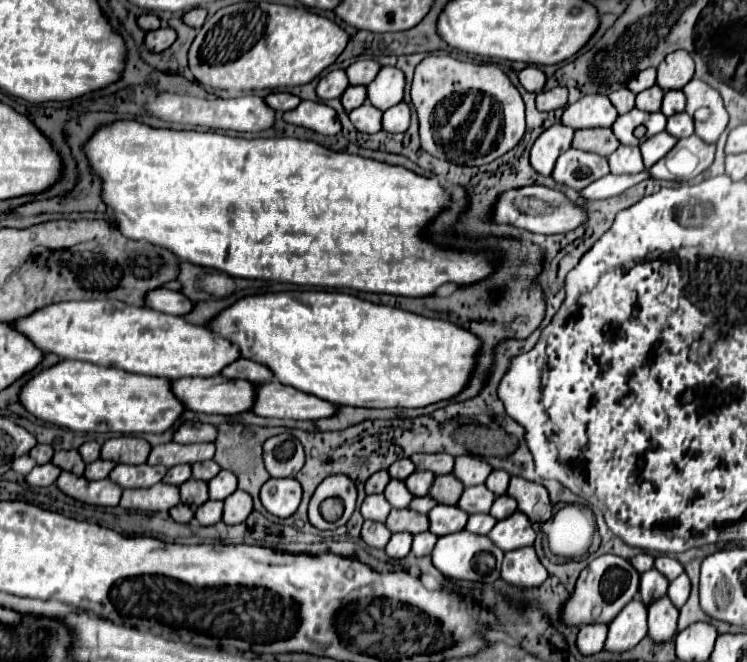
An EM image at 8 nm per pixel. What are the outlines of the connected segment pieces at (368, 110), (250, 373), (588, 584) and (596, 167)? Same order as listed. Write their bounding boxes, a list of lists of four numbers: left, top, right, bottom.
[[350,103,382,133],[222,359,274,383],[560,555,640,627],[552,149,608,191]]

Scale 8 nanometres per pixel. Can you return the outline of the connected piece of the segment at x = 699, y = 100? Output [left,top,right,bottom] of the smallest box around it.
[682,79,728,143]

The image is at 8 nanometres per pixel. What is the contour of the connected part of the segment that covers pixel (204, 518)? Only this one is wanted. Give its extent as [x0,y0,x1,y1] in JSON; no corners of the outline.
[196,501,222,525]

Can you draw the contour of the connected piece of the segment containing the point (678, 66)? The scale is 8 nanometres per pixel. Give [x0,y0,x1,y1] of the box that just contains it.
[656,51,694,91]

